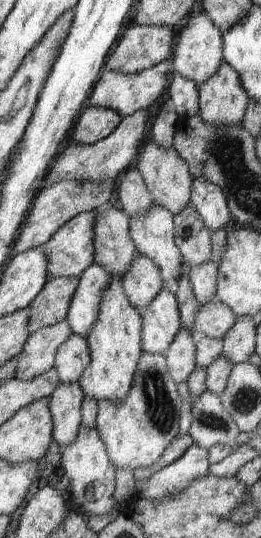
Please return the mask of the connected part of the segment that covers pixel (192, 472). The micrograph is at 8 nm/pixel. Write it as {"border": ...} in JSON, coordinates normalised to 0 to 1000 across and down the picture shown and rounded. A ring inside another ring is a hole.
{"border":[[[739,822],[674,859],[602,874],[559,892],[525,892],[525,922],[590,929],[705,911],[739,892],[801,879],[797,842],[782,831]]]}

